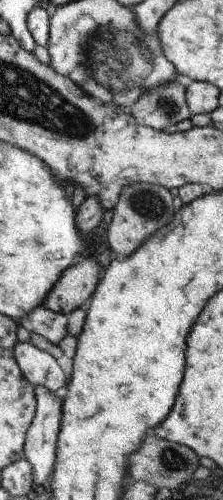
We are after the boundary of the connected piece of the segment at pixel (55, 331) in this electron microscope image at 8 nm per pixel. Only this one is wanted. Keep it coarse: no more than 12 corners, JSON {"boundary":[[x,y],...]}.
{"boundary":[[45,305],[20,319],[30,333],[57,345],[68,335],[68,316]]}

